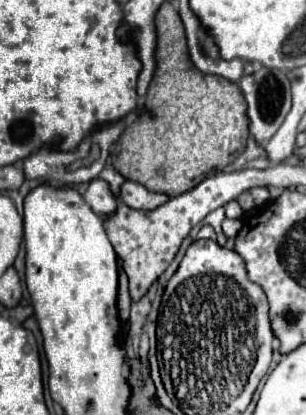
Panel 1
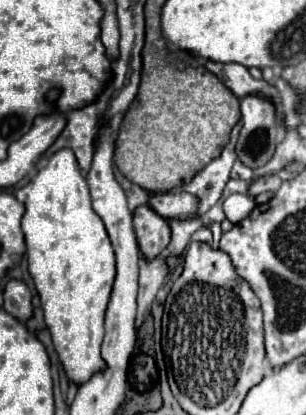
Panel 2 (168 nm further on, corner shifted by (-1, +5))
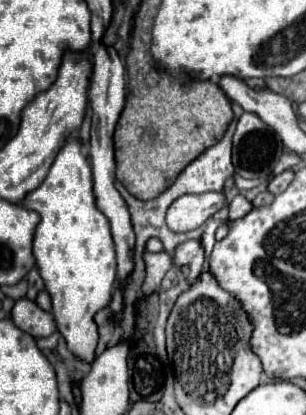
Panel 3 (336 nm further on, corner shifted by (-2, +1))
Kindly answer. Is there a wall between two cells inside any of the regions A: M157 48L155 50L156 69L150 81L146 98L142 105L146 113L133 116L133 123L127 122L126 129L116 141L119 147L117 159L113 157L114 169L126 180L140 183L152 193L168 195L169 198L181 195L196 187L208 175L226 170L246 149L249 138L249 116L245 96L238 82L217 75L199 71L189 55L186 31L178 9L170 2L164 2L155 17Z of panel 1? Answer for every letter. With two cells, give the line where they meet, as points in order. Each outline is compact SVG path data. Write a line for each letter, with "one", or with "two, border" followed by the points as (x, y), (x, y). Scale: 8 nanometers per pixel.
A: one

